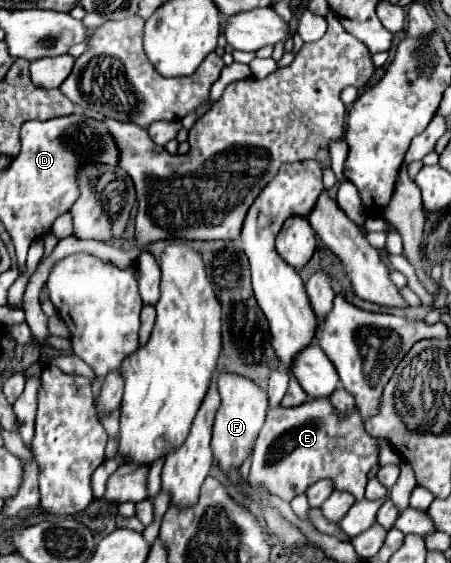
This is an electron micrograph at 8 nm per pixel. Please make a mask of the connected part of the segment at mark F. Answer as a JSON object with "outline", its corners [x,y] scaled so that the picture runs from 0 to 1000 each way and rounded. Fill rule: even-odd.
{"outline":[[[483,668],[483,696],[492,707],[492,718],[479,732],[475,746],[475,771],[470,771],[470,803],[483,821],[483,831],[501,842],[514,831],[532,831],[537,821],[554,810],[563,785],[572,778],[572,767],[585,753],[590,728],[594,728],[594,707],[590,696],[572,693],[568,682],[554,682],[554,675],[537,675],[537,668]]]}

